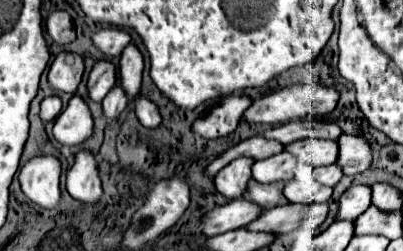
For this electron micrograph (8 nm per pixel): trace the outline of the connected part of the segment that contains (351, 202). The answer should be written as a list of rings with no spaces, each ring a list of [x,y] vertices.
[[[351,186],[339,196],[335,220],[357,220],[357,216],[361,216],[369,206],[371,206],[371,188]]]

